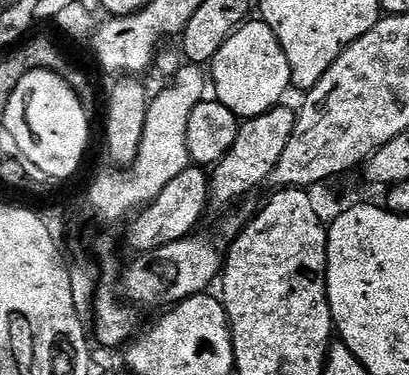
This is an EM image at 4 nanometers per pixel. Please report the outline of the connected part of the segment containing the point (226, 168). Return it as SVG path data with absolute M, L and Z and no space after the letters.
M280 108L270 109L264 117L246 120L237 130L235 143L227 151L227 155L217 162L211 173L210 202L216 205L229 205L240 199L244 193L260 187L264 181L272 178L277 157L283 155L287 135L293 131L293 121L281 117Z

